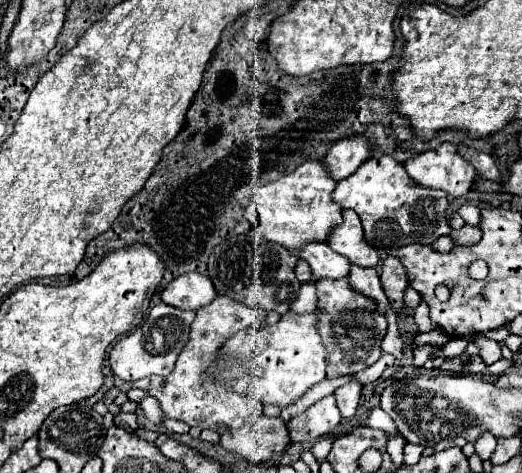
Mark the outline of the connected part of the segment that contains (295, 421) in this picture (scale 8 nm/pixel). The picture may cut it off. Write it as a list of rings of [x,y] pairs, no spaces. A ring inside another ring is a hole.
[[[330,395],[330,397],[316,401],[302,415],[292,417],[288,421],[288,431],[294,443],[306,443],[316,437],[330,435],[334,427],[340,423],[340,419],[342,417],[336,407],[336,399]]]

